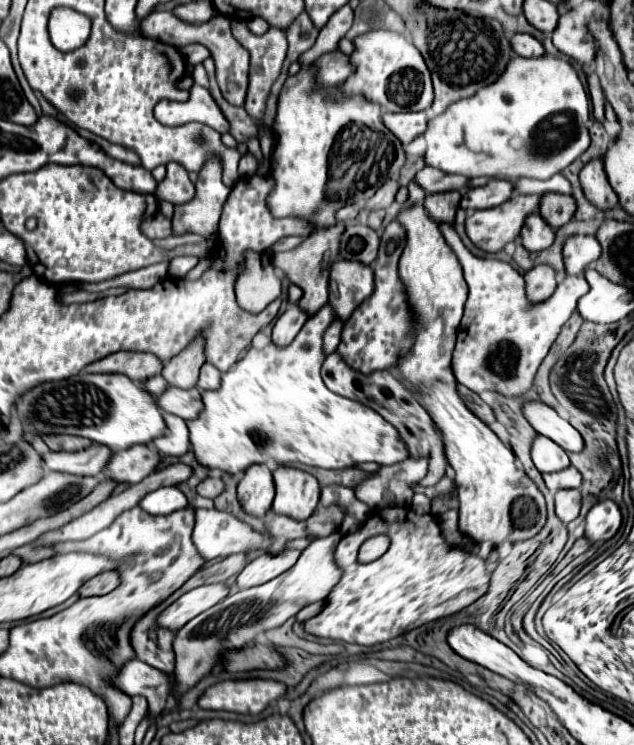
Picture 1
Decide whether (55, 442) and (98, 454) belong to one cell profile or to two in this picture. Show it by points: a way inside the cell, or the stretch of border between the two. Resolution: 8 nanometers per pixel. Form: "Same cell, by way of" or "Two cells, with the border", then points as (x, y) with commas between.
Two cells, with the border (71, 452), (86, 449), (87, 447), (89, 447), (89, 445), (91, 445), (92, 442)

